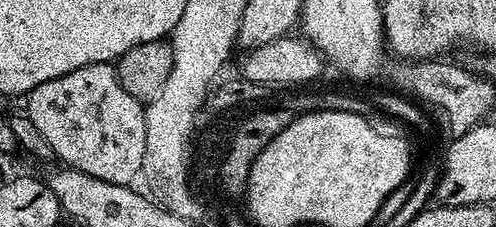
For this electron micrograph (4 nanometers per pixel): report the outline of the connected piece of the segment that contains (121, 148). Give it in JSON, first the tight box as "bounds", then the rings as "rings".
{"bounds":[24,63,146,185],"rings":[[[96,63],[88,67],[80,67],[76,71],[68,71],[68,75],[60,75],[56,79],[48,79],[48,83],[40,83],[25,98],[24,111],[36,123],[40,135],[51,147],[55,158],[63,166],[84,171],[84,175],[92,175],[96,179],[104,179],[104,183],[130,185],[139,180],[144,151],[146,150],[146,115],[143,102],[132,99],[118,78],[118,70],[110,63]]]}

